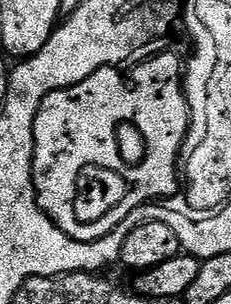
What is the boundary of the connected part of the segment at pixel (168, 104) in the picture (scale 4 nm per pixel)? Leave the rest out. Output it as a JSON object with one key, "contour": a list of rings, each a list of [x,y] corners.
{"contour":[[[160,53],[152,55],[150,59],[144,59],[143,62],[134,64],[127,72],[122,75],[119,67],[103,67],[97,73],[85,77],[77,85],[69,88],[63,88],[60,91],[50,91],[41,101],[39,112],[35,118],[33,129],[31,129],[31,177],[35,189],[41,193],[41,205],[61,225],[75,225],[71,221],[77,221],[81,225],[91,227],[93,233],[93,245],[100,240],[107,239],[108,235],[115,234],[115,231],[134,215],[135,211],[146,210],[147,208],[156,208],[162,210],[167,205],[165,197],[172,198],[175,195],[175,183],[179,183],[179,171],[175,171],[175,151],[179,151],[179,139],[185,139],[189,133],[191,115],[190,107],[187,104],[186,93],[184,91],[184,72],[185,63],[182,59],[172,53]]]}

